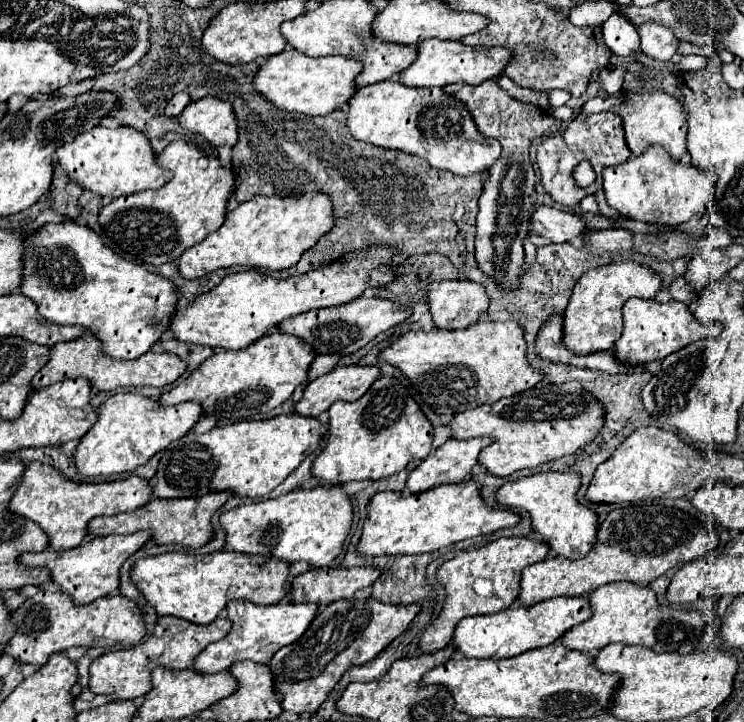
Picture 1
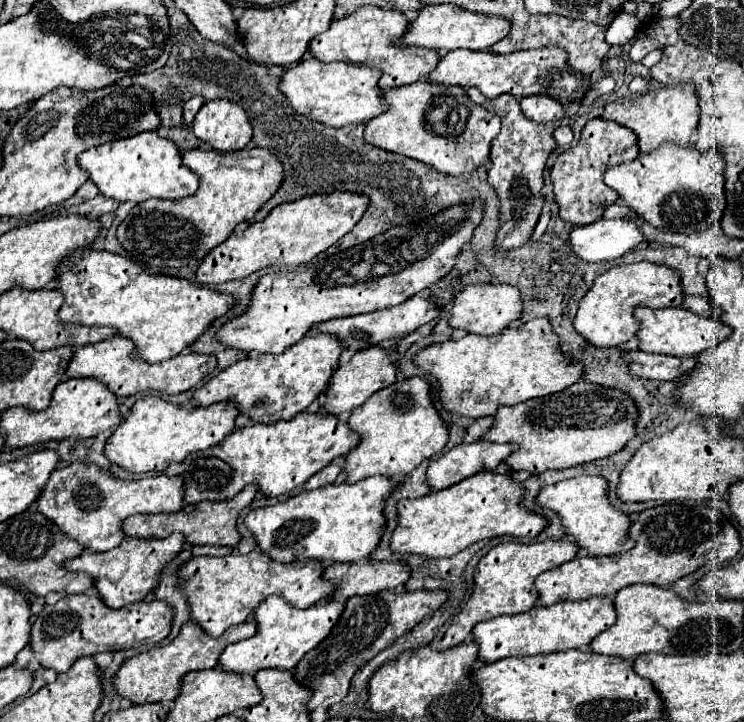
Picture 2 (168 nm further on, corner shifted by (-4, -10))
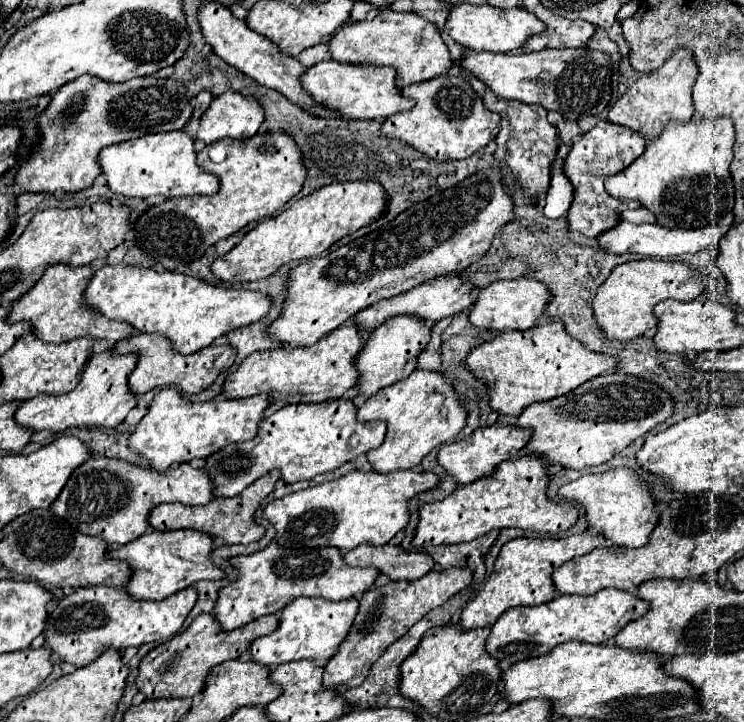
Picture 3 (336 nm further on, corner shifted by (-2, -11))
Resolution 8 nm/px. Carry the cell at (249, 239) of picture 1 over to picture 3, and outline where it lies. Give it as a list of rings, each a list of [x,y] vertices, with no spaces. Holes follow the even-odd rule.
[[[344,181],[326,185],[298,199],[282,213],[262,219],[248,235],[242,237],[242,241],[232,251],[212,263],[212,273],[218,279],[230,283],[260,281],[274,275],[282,265],[290,261],[320,255],[338,239],[352,235],[364,225],[374,223],[384,213],[384,209],[386,191],[378,181]]]

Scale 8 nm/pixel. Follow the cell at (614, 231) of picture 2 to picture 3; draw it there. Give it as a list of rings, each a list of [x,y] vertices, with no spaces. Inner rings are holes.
[[[620,221],[620,225],[616,225],[612,231],[606,231],[604,235],[600,235],[598,243],[602,249],[612,251],[614,255],[640,253],[640,255],[648,255],[648,257],[678,257],[684,253],[696,253],[700,249],[708,249],[712,245],[718,245],[722,237],[724,237],[724,229],[718,223],[712,223],[702,229],[666,229],[656,223],[632,225],[628,221]]]

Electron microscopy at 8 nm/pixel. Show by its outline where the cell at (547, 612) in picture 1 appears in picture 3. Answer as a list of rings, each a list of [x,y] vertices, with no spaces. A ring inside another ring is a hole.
[[[602,589],[594,595],[560,595],[544,605],[512,607],[500,615],[492,625],[492,633],[486,641],[486,651],[500,661],[500,667],[514,665],[524,659],[542,657],[556,645],[566,641],[606,643],[624,629],[632,619],[640,619],[648,611],[648,603],[622,589]]]

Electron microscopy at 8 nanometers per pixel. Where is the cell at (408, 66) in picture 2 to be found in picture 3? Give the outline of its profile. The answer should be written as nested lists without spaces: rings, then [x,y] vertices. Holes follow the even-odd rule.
[[[392,9],[380,11],[372,21],[360,21],[342,27],[330,39],[330,57],[340,63],[354,65],[390,65],[398,71],[396,85],[400,89],[446,75],[454,65],[446,43],[434,23],[416,13],[396,13]]]

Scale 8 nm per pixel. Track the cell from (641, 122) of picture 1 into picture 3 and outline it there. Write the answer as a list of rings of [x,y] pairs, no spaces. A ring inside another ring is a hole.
[[[678,47],[668,63],[664,63],[660,69],[642,75],[630,93],[624,93],[622,99],[612,107],[608,121],[630,127],[634,131],[644,133],[648,139],[658,137],[664,131],[664,125],[674,121],[690,121],[694,107],[692,107],[692,85],[696,81],[698,67],[694,63],[694,53],[690,49]]]

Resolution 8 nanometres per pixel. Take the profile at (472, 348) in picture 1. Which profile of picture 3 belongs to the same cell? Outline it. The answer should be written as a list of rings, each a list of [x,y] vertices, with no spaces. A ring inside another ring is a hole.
[[[550,319],[526,331],[506,331],[476,347],[466,363],[476,377],[490,381],[490,407],[502,415],[520,415],[524,407],[566,395],[618,365],[618,357],[590,351],[570,337],[560,319]]]

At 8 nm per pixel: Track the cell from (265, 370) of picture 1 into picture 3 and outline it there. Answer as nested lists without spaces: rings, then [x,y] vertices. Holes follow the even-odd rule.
[[[346,323],[332,331],[328,337],[320,339],[310,347],[280,347],[274,351],[256,351],[234,371],[224,383],[224,395],[230,399],[252,397],[268,393],[274,403],[284,403],[290,397],[290,403],[314,403],[330,401],[342,397],[350,387],[358,383],[360,371],[354,367],[354,361],[364,347],[362,329],[354,323]]]

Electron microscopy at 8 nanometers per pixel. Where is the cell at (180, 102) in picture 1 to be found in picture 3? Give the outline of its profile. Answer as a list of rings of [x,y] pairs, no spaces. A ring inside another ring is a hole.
[[[200,91],[200,93],[196,95],[196,99],[194,99],[194,115],[192,115],[194,121],[200,119],[200,115],[208,109],[208,105],[210,105],[212,99],[214,99],[212,91]]]

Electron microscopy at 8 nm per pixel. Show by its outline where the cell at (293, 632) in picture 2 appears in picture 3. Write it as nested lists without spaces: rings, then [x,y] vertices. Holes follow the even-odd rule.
[[[322,597],[294,599],[288,607],[284,607],[284,613],[280,617],[280,627],[270,635],[252,641],[248,653],[256,663],[266,665],[270,669],[300,659],[328,663],[328,659],[332,659],[332,655],[338,653],[340,643],[346,639],[348,629],[356,619],[358,605],[360,605],[358,599],[344,599],[344,601],[326,601]]]

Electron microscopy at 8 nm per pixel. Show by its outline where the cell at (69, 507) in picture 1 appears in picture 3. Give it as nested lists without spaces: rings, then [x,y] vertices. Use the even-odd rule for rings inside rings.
[[[92,457],[70,475],[64,491],[52,503],[52,511],[78,531],[86,535],[98,535],[106,543],[122,547],[150,529],[148,515],[156,505],[206,505],[214,499],[212,487],[214,483],[210,475],[204,469],[192,467],[190,463],[174,465],[160,473],[152,467],[140,467],[122,459]]]

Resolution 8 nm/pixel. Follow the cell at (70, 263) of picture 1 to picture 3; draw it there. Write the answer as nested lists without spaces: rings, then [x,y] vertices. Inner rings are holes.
[[[102,265],[86,289],[84,303],[100,309],[100,313],[108,319],[130,323],[142,333],[156,331],[166,335],[174,343],[176,351],[184,355],[208,347],[214,339],[226,335],[228,331],[256,323],[268,315],[272,307],[272,299],[262,291],[214,287],[202,279],[182,273],[156,273],[152,269],[132,265]]]

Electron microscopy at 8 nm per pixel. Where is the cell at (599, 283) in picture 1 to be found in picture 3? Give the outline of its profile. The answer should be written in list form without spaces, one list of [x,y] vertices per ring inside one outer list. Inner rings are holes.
[[[638,259],[618,265],[594,297],[594,317],[608,339],[628,341],[654,329],[658,319],[654,307],[672,297],[678,301],[694,301],[710,285],[712,277],[702,275],[692,265],[682,261],[658,261],[658,259]]]

